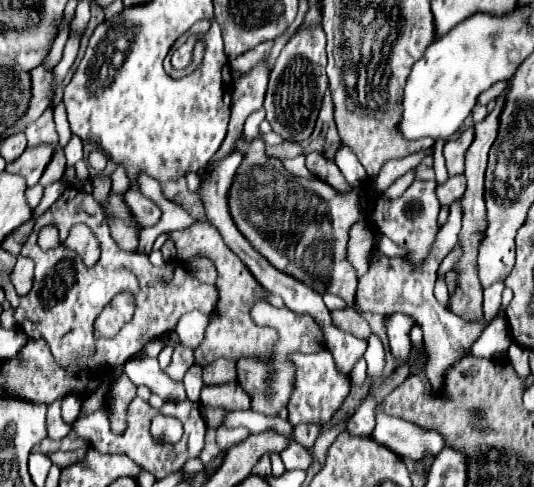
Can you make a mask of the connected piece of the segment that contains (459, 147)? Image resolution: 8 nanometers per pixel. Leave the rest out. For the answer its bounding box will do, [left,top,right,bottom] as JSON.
[443,128,475,176]

